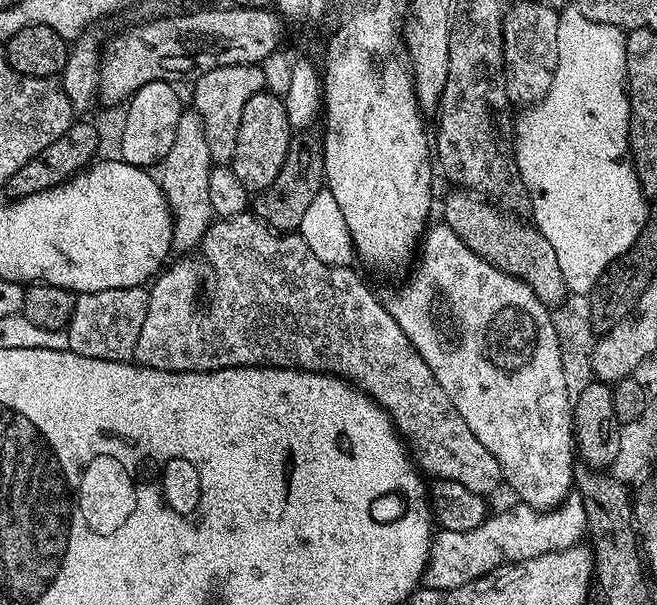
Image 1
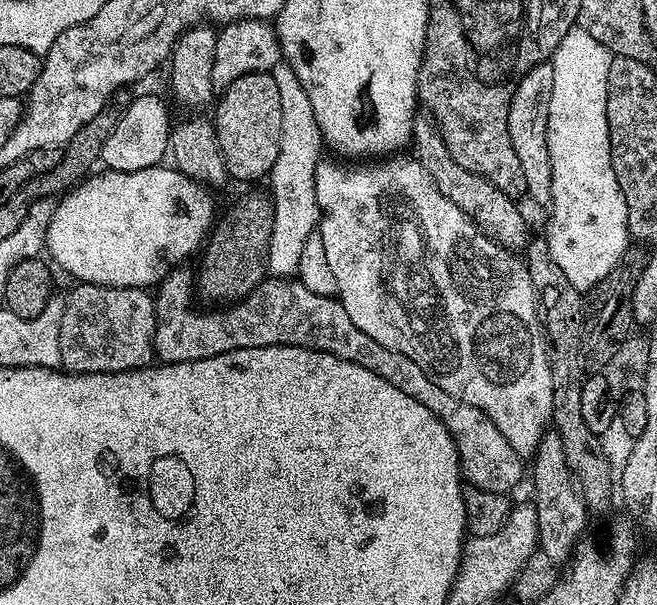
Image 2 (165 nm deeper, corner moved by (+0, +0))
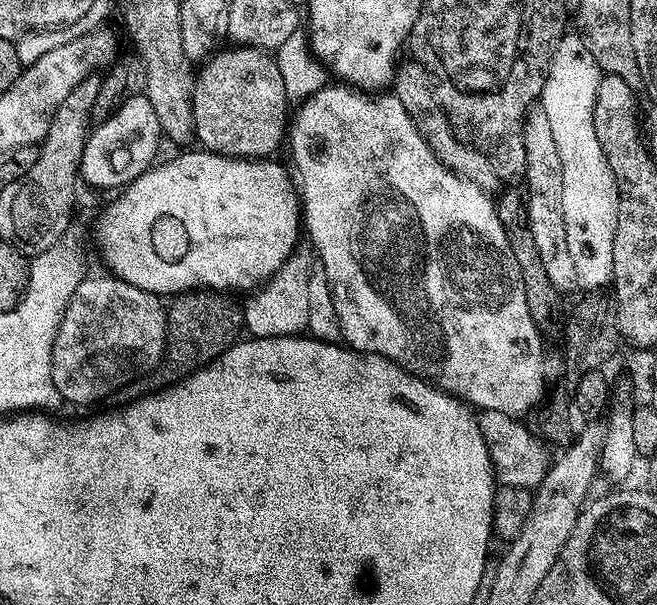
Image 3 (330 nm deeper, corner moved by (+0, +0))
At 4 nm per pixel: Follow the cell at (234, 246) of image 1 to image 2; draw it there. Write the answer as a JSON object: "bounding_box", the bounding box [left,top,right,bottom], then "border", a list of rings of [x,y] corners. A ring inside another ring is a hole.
{"bounding_box":[152,266,526,494],"border":[[[177,266],[155,289],[156,329],[152,350],[157,361],[194,362],[230,350],[258,346],[298,346],[334,354],[339,360],[374,370],[378,378],[386,378],[390,386],[398,386],[402,394],[410,394],[414,402],[422,402],[430,414],[437,416],[456,444],[463,479],[471,487],[508,494],[526,476],[521,453],[506,442],[502,430],[482,410],[454,398],[454,394],[446,394],[405,352],[390,350],[382,342],[374,342],[370,334],[358,330],[336,296],[316,294],[296,278],[268,278],[244,299],[221,307],[224,308],[221,312],[199,312],[192,305],[192,288],[194,292],[193,269],[191,272],[188,266]]]}

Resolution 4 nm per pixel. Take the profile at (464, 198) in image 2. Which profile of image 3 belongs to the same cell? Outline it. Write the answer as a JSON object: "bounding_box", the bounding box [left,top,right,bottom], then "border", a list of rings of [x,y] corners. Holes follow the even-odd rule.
{"bounding_box":[394,58,502,194],"border":[[[408,58],[405,64],[403,61],[399,65],[394,77],[394,94],[400,99],[402,106],[406,106],[406,114],[410,114],[410,118],[422,134],[426,146],[430,146],[430,150],[434,150],[434,154],[442,162],[442,166],[446,166],[464,180],[474,182],[483,192],[496,194],[501,191],[502,185],[498,174],[494,174],[494,166],[490,166],[490,158],[486,158],[486,154],[482,154],[477,148],[472,148],[465,140],[458,139],[454,134],[444,107],[438,102],[436,89],[428,71],[419,60]]]}

